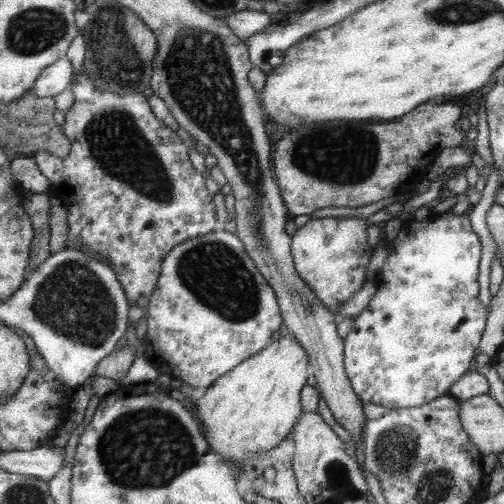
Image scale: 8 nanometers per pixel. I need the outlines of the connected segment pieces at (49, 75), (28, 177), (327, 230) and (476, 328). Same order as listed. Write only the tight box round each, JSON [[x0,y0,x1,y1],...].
[[32,56,74,98],[12,155,53,193],[292,218,374,315],[344,213,487,410]]

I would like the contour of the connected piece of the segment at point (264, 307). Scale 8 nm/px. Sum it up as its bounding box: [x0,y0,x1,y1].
[144,230,283,388]

